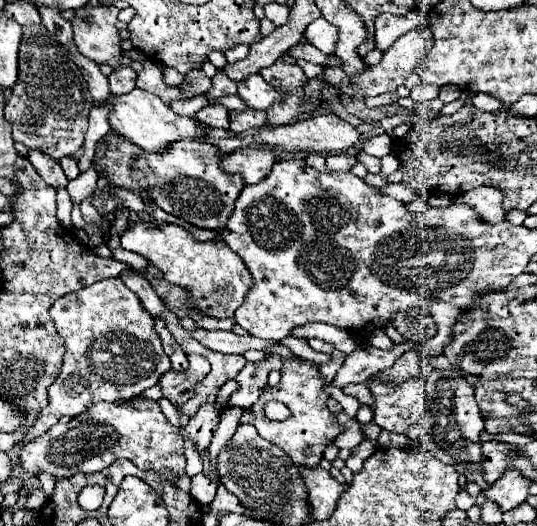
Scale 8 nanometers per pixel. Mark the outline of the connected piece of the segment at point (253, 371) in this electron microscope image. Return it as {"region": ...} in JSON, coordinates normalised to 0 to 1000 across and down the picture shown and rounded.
{"region":[[[503,673],[484,688],[458,688],[458,696],[443,707],[439,726],[443,741],[432,745],[425,776],[466,776],[480,764],[482,753],[497,730],[497,715],[507,703],[525,700],[525,681],[518,673]]]}

